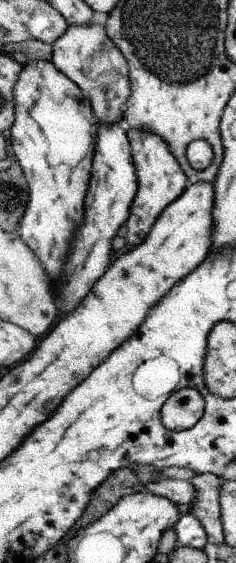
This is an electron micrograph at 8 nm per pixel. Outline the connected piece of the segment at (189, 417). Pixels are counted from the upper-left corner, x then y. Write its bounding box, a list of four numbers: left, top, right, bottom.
[162,387,206,431]

